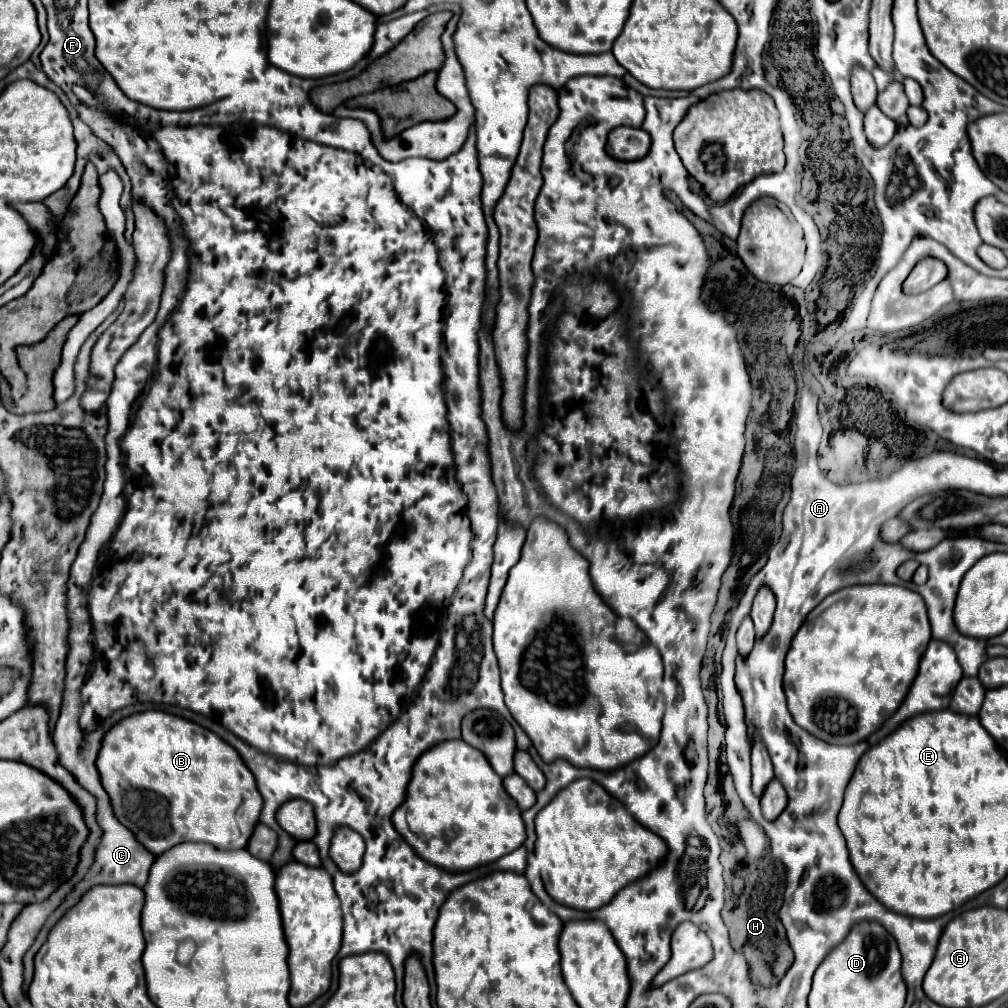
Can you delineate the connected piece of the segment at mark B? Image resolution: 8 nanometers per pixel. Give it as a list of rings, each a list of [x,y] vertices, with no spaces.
[[[146,710],[116,722],[104,736],[96,768],[102,786],[110,796],[114,816],[148,848],[154,856],[170,850],[180,842],[208,842],[218,850],[238,850],[248,844],[262,810],[262,796],[256,788],[252,772],[246,768],[238,752],[194,722],[160,710]]]

